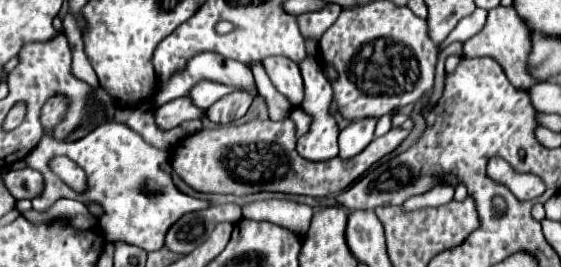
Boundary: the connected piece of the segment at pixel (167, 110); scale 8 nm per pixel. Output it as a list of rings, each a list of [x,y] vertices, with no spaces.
[[[181,96],[181,98],[175,98],[175,100],[159,106],[155,116],[157,116],[157,126],[159,128],[175,128],[185,120],[205,116],[205,112],[199,110],[197,106],[193,106],[187,96]]]

